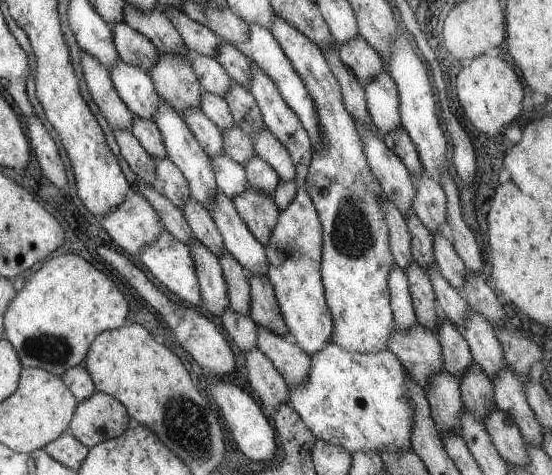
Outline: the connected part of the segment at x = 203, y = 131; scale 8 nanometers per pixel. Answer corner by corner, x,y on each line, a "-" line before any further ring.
188,109
182,118
190,127
196,140
201,144
202,150
210,158
225,154
221,130
202,112
202,109

